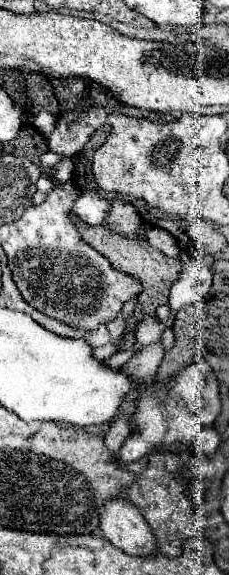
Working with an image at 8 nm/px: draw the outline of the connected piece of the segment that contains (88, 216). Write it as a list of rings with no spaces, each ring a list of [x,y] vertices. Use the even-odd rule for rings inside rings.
[[[83,191],[71,207],[71,213],[75,213],[83,223],[87,223],[91,227],[103,225],[107,211],[109,211],[109,201],[101,199],[97,195],[97,191]]]

